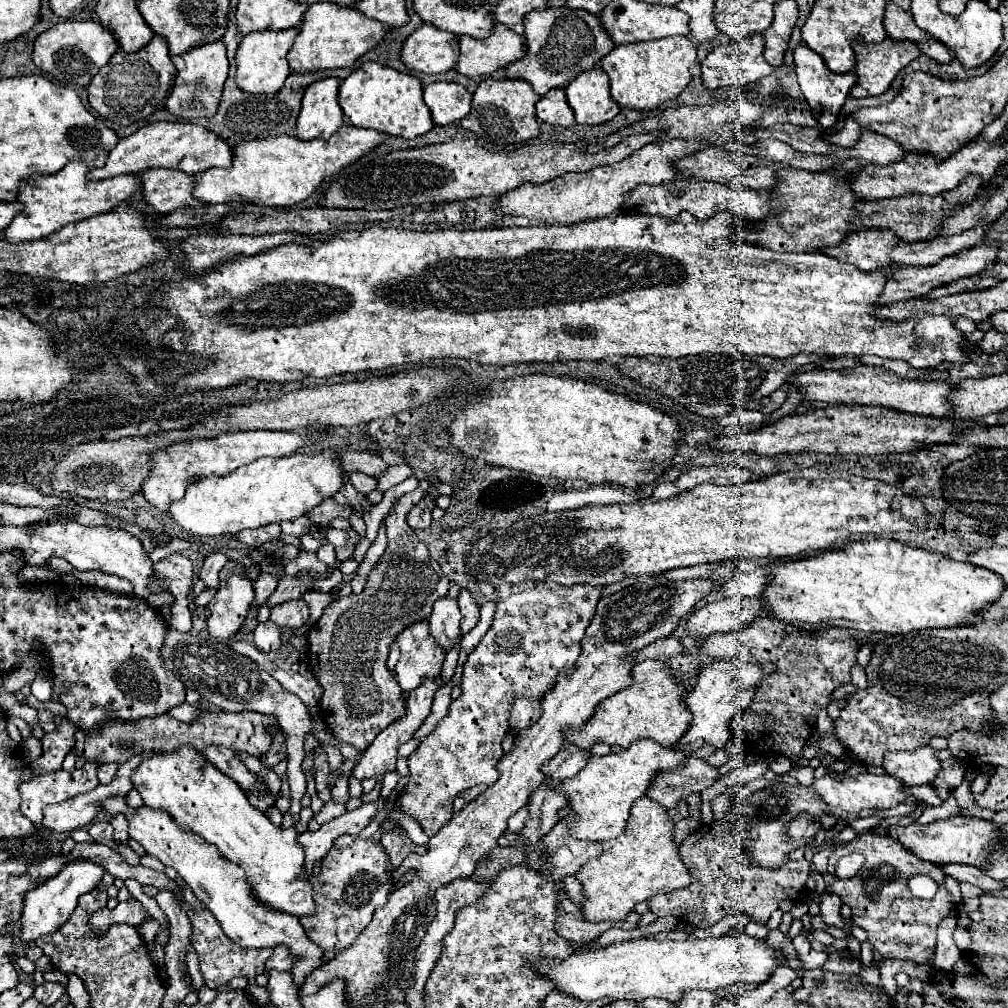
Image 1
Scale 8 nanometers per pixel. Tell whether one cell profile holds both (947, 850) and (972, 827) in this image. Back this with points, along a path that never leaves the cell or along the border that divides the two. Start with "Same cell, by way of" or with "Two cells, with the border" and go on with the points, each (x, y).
Same cell, by way of (956, 834)

